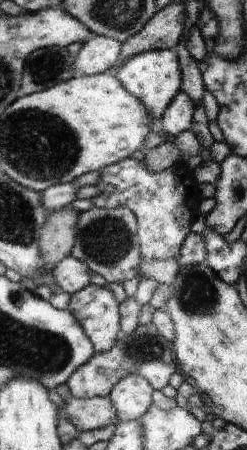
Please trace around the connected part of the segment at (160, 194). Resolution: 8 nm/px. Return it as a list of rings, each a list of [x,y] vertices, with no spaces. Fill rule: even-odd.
[[[124,158],[100,170],[100,181],[96,184],[99,194],[89,200],[102,209],[129,207],[136,216],[140,256],[145,260],[164,261],[175,259],[183,241],[191,230],[195,217],[190,214],[187,196],[179,192],[172,167],[152,173],[144,162]]]

